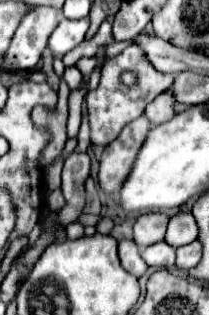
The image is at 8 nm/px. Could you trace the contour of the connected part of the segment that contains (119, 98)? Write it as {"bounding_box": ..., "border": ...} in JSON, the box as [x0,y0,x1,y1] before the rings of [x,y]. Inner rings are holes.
{"bounding_box":[86,46,174,146],"border":[[[128,46],[122,54],[108,60],[104,70],[102,70],[100,86],[96,90],[88,92],[86,106],[88,106],[88,114],[90,114],[90,138],[92,138],[92,144],[100,144],[100,146],[110,144],[122,132],[122,128],[128,122],[142,116],[146,106],[156,96],[160,96],[164,90],[168,90],[170,84],[174,82],[174,76],[160,74],[158,70],[154,70],[154,66],[146,60],[146,54],[142,54],[142,52],[144,50],[140,46]],[[130,70],[136,74],[136,82],[132,86],[128,86],[128,84],[124,84],[120,80],[122,72],[130,72]]]}

